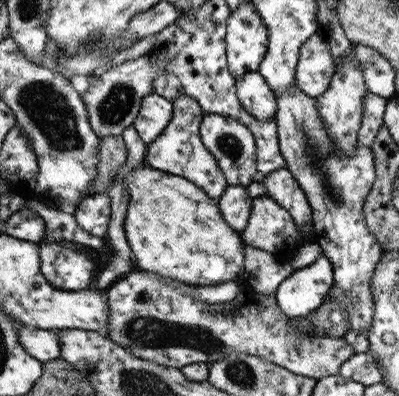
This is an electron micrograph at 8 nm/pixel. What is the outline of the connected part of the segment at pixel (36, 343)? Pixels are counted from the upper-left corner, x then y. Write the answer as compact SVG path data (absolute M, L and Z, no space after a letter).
M19 327L19 341L26 347L26 351L34 355L40 362L47 363L59 358L62 346L59 346L58 331L36 328Z

